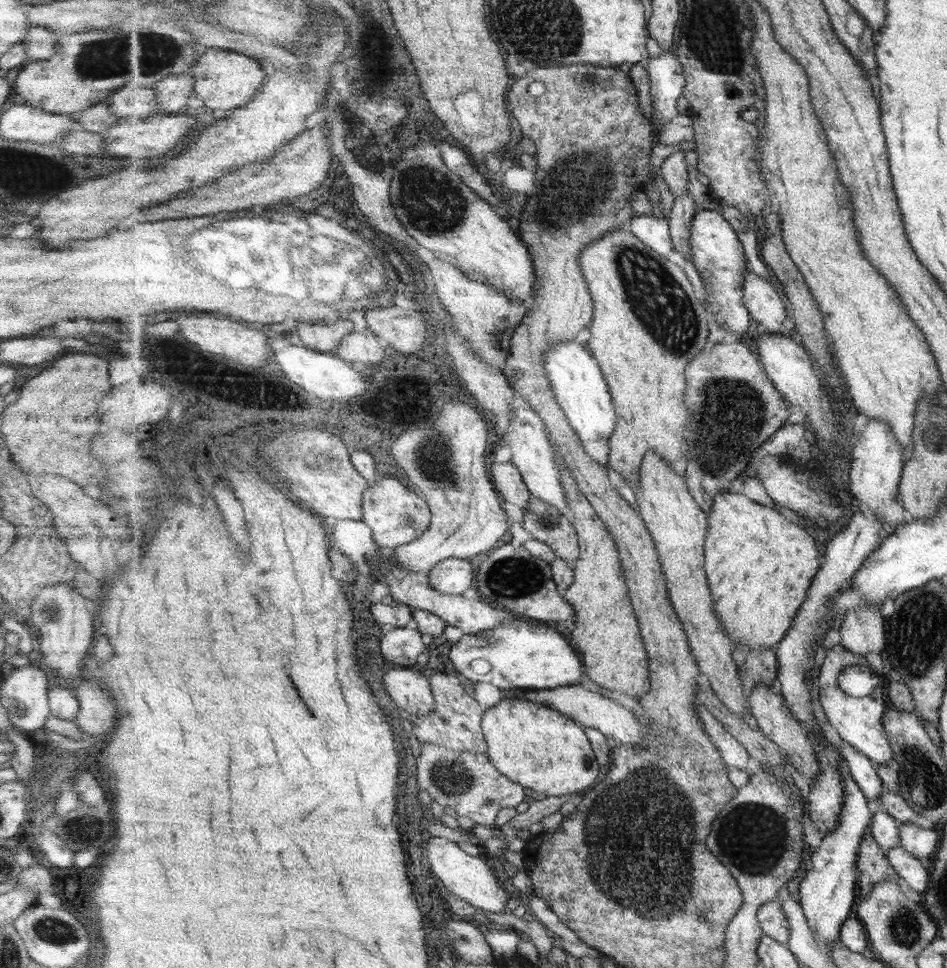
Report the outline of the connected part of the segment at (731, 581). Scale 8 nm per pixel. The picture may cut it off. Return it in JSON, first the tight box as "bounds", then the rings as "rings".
{"bounds":[706,491,819,650],"rings":[[[730,491],[719,493],[714,498],[714,508],[708,514],[710,520],[710,532],[706,538],[706,575],[710,581],[710,587],[714,594],[714,609],[717,610],[718,617],[721,618],[722,627],[726,633],[736,642],[736,646],[744,646],[749,650],[757,650],[766,646],[773,646],[777,642],[782,641],[787,633],[790,632],[791,620],[798,616],[799,609],[802,608],[803,602],[809,597],[810,586],[819,570],[819,548],[817,548],[817,540],[811,536],[811,529],[803,529],[799,524],[787,520],[785,516],[781,516],[781,512],[777,512],[775,508],[763,506],[754,499],[741,493],[733,493]]]}

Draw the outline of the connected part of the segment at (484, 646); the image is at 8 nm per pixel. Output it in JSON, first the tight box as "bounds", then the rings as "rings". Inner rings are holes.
{"bounds":[449,616,583,690],"rings":[[[507,616],[497,628],[481,634],[464,634],[452,645],[449,658],[467,679],[485,682],[504,690],[555,690],[577,685],[583,671],[575,646],[554,625],[533,622],[518,616]]]}

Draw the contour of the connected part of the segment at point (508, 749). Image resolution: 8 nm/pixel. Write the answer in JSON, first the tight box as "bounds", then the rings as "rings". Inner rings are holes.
{"bounds":[482,697,601,797],"rings":[[[517,697],[505,698],[485,711],[482,727],[488,757],[501,774],[525,788],[547,797],[562,797],[589,790],[601,779],[600,764],[586,727],[550,706]]]}

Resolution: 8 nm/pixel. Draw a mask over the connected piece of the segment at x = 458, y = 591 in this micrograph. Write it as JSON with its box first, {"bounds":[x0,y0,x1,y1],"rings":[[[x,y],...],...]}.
{"bounds":[428,558,473,595],"rings":[[[448,558],[431,569],[428,577],[441,594],[461,595],[473,586],[473,564],[469,559]]]}

